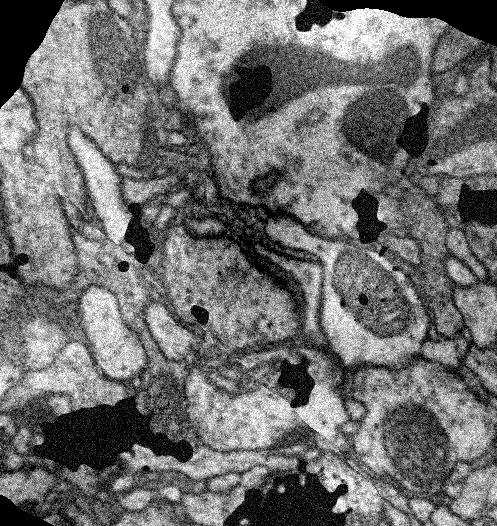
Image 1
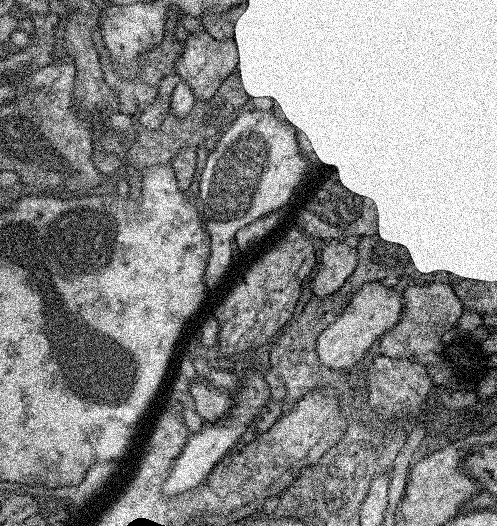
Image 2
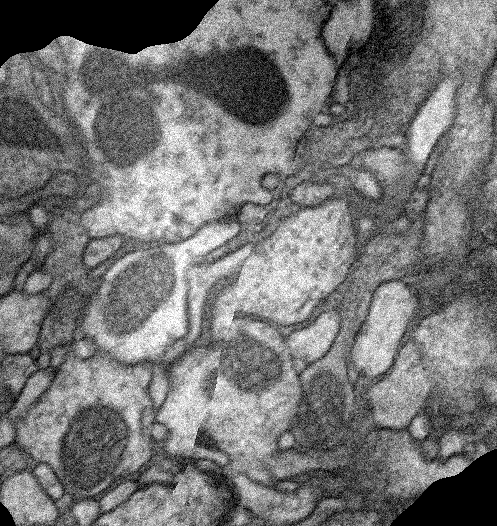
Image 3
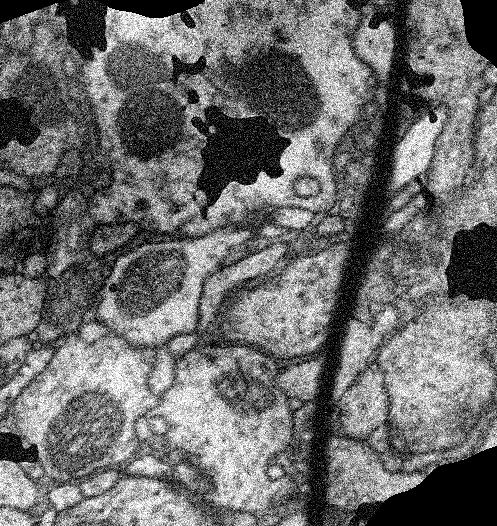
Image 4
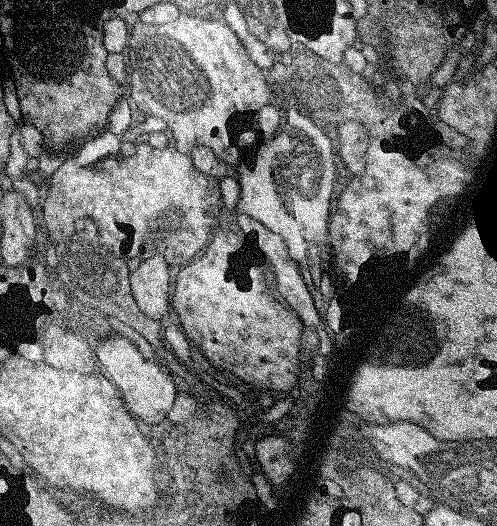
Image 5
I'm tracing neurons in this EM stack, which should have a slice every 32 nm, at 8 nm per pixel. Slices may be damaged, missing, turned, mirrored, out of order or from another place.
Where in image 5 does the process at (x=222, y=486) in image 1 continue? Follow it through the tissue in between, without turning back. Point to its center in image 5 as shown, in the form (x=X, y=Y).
(x=159, y=202)

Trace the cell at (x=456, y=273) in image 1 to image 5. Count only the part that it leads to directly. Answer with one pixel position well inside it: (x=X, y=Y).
(x=355, y=60)

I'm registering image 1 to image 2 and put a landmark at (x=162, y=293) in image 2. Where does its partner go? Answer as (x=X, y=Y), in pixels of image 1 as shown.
(x=295, y=176)

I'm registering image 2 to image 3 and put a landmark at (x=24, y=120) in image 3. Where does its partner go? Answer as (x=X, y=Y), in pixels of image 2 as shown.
(x=22, y=147)

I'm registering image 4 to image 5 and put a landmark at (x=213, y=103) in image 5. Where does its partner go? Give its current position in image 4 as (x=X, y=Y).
(x=101, y=385)

